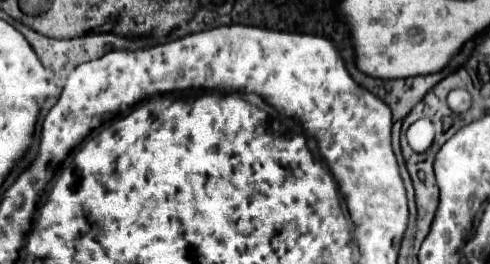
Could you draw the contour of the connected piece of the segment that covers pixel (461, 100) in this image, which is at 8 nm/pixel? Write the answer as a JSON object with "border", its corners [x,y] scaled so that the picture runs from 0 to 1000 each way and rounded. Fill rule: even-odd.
{"border":[[[927,337],[914,352],[914,405],[931,428],[947,428],[955,420],[963,398],[963,367],[951,337]]]}

